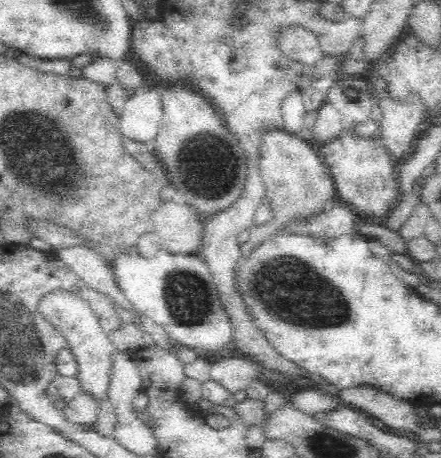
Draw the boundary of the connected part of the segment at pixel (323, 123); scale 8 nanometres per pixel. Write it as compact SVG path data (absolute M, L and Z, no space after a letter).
M323 104L323 108L319 110L317 120L313 122L313 126L305 130L303 140L321 148L321 146L333 142L335 138L339 138L343 132L345 130L343 130L339 112L335 112L335 108L331 108L329 104Z

